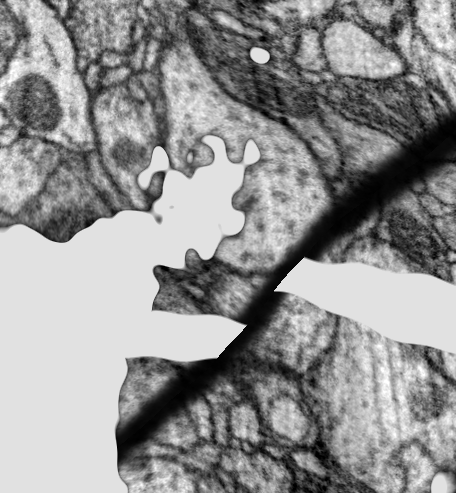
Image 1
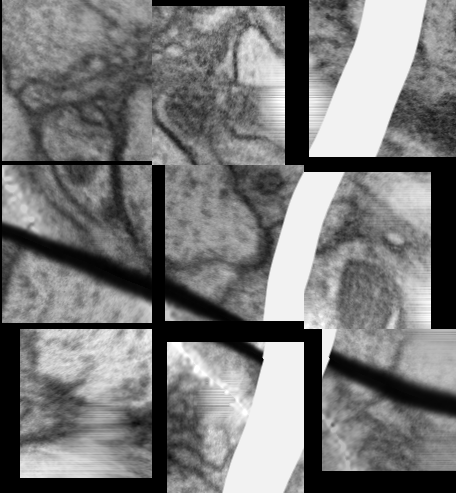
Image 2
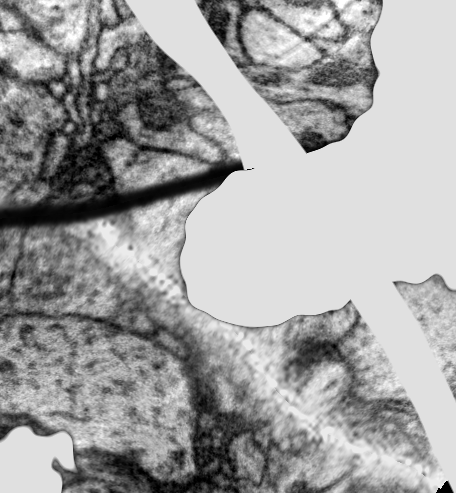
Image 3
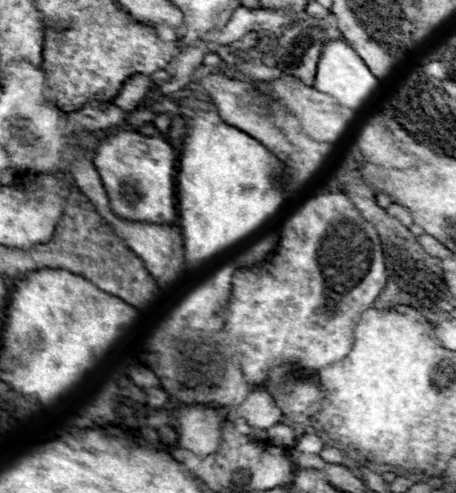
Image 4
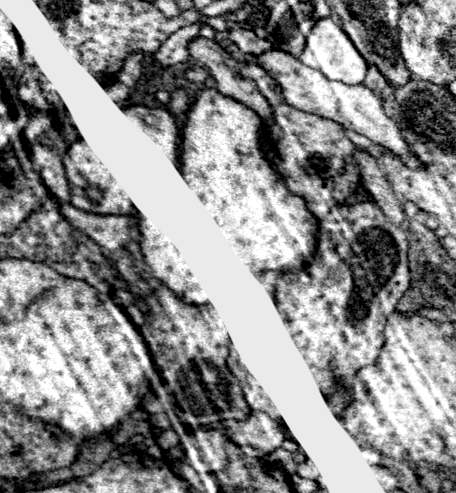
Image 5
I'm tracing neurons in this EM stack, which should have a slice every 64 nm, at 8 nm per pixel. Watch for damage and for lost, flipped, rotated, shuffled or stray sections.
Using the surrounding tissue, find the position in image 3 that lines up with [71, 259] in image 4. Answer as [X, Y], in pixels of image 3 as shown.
[28, 301]

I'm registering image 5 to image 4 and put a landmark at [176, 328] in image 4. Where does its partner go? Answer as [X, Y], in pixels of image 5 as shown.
[189, 358]

